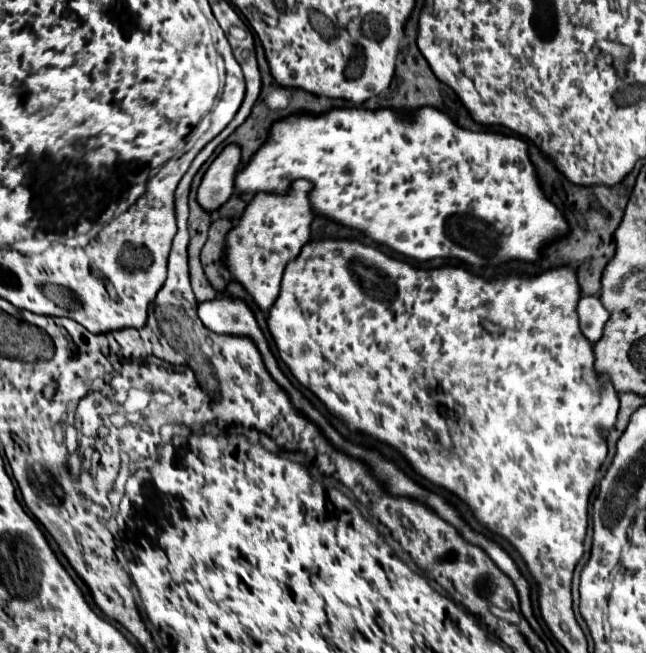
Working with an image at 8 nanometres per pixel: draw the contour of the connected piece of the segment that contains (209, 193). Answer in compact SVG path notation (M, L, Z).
M226 144L206 170L198 188L198 202L208 212L218 210L234 194L234 172L240 164L240 146Z

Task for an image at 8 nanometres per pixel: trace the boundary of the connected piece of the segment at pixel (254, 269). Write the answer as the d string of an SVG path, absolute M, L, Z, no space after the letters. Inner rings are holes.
M296 180L292 184L290 194L286 196L264 192L256 194L248 202L238 224L228 234L226 246L228 270L232 278L236 278L252 294L254 302L262 310L270 310L270 306L276 302L286 264L292 262L292 258L296 258L302 246L308 242L310 224L314 220L308 200L308 188L312 188L310 182Z

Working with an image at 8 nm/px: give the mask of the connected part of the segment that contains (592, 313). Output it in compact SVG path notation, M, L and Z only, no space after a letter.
M582 296L578 302L578 316L580 316L580 330L590 340L596 342L609 318L609 312L602 306L596 296Z

